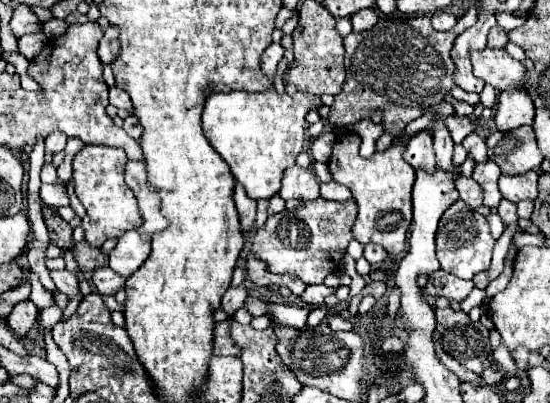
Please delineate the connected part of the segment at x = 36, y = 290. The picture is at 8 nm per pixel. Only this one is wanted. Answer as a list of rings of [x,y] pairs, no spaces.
[[[30,273],[30,275],[28,275],[28,281],[30,281],[31,287],[29,299],[33,303],[36,303],[36,307],[38,307],[38,309],[44,309],[44,307],[52,305],[52,297],[50,297],[50,293],[44,291],[44,287],[42,287],[42,283],[40,283],[40,279],[38,279],[38,275],[36,275],[36,273]]]

